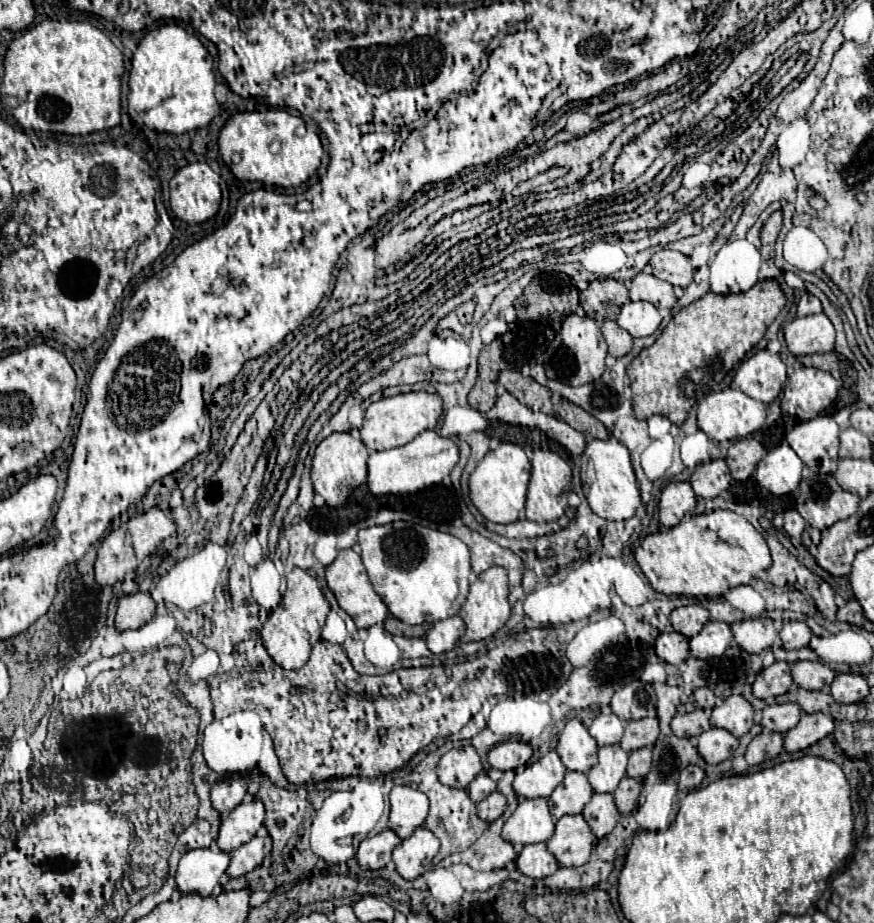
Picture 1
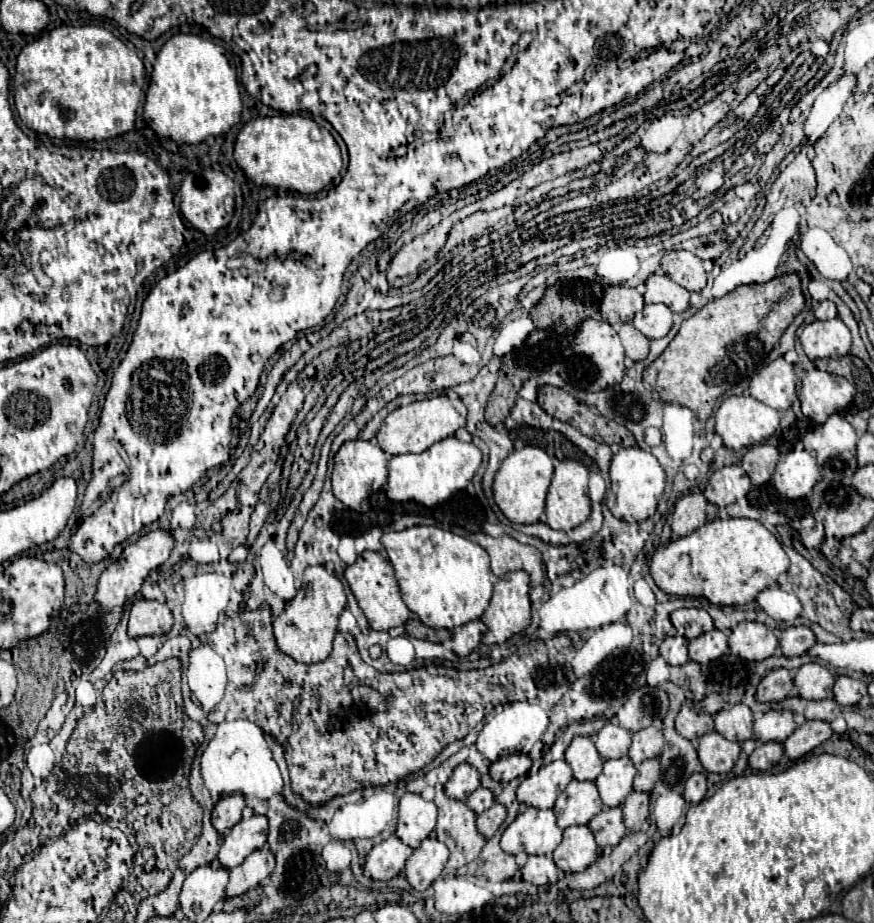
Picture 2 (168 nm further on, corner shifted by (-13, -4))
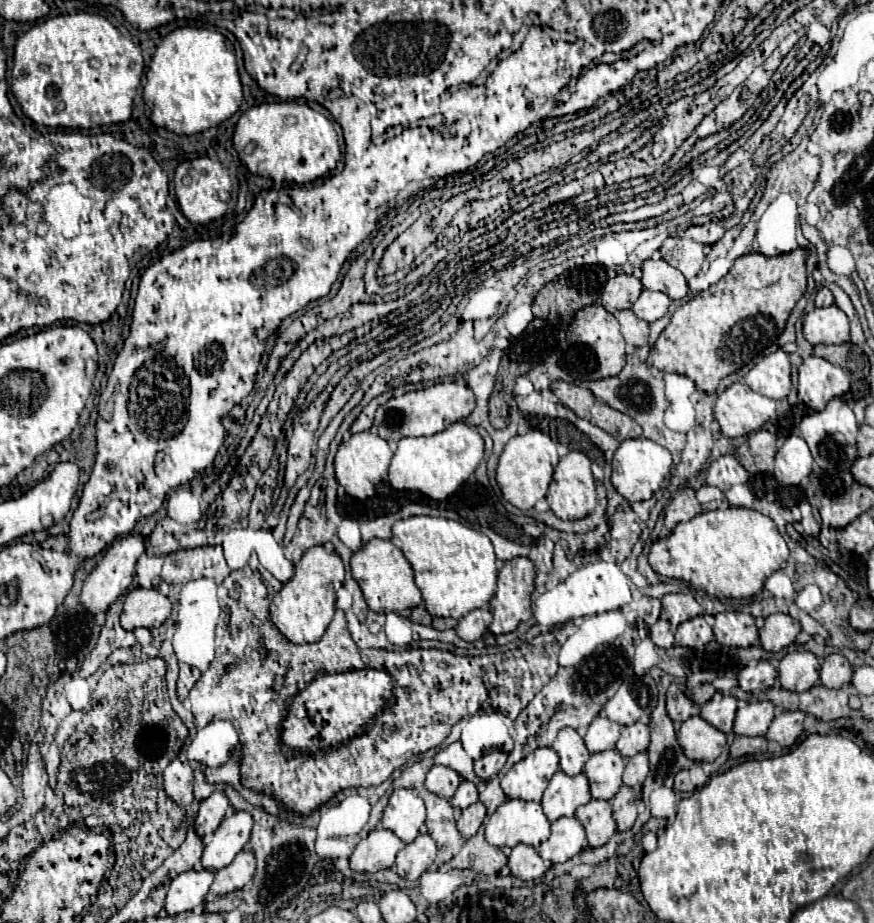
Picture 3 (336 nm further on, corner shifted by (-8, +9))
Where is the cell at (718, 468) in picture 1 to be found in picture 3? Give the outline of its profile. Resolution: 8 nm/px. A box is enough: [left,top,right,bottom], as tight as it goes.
[706,456,748,492]

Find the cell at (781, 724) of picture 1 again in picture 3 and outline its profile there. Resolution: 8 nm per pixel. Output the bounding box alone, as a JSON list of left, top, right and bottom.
[734,702,776,736]

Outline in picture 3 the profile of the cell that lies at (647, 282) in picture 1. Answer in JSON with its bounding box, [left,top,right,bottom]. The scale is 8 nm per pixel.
[642,260,688,300]

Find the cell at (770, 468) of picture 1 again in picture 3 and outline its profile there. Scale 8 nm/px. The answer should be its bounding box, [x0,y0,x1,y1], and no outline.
[774,434,812,489]

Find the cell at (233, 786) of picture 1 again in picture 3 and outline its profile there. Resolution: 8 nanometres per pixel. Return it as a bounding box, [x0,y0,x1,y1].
[194,792,230,840]

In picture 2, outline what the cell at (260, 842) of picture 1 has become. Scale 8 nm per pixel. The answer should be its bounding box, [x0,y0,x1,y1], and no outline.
[227,849,275,897]

